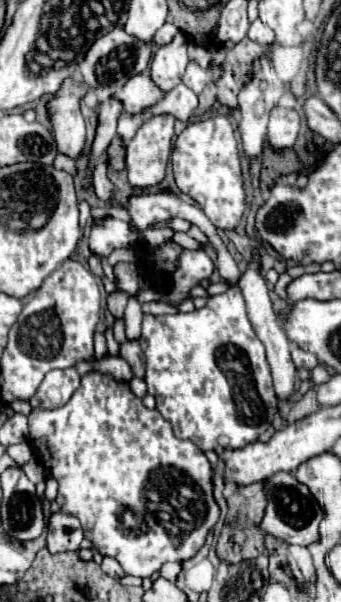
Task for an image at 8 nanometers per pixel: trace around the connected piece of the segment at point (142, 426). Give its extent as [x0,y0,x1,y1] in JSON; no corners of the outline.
[28,370,220,578]

